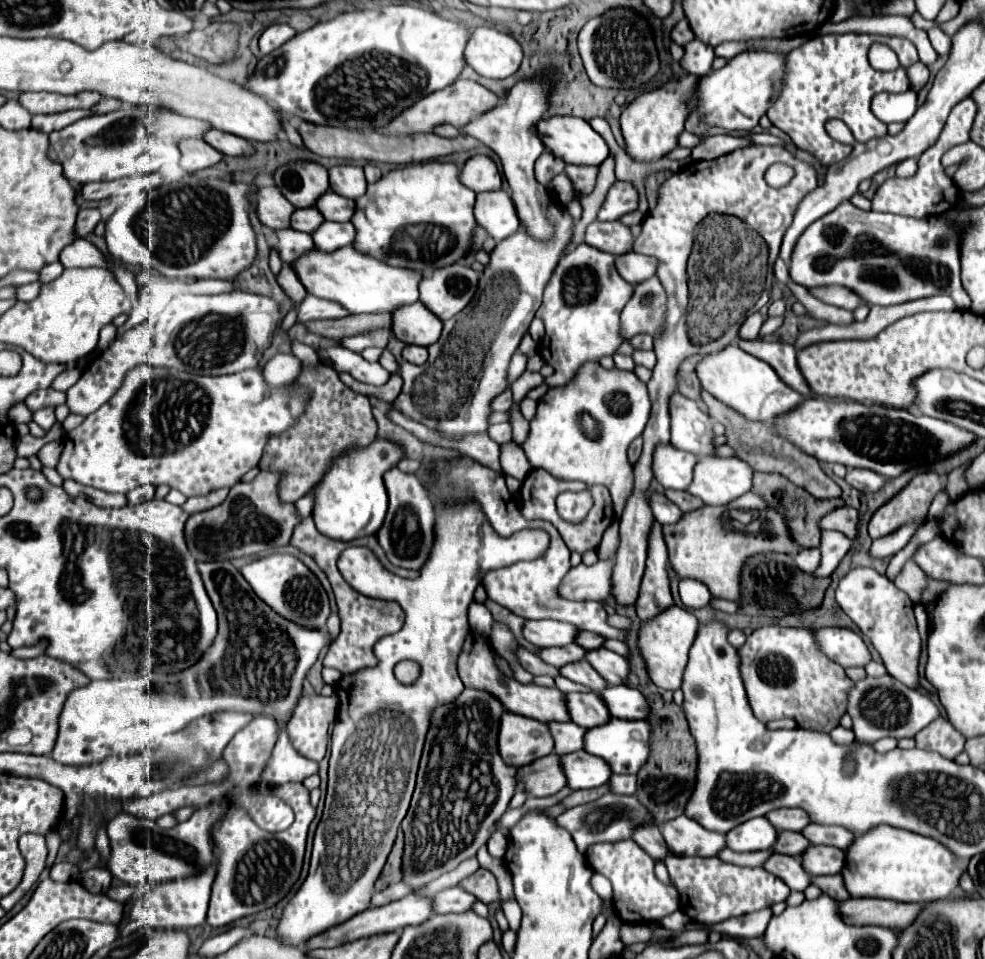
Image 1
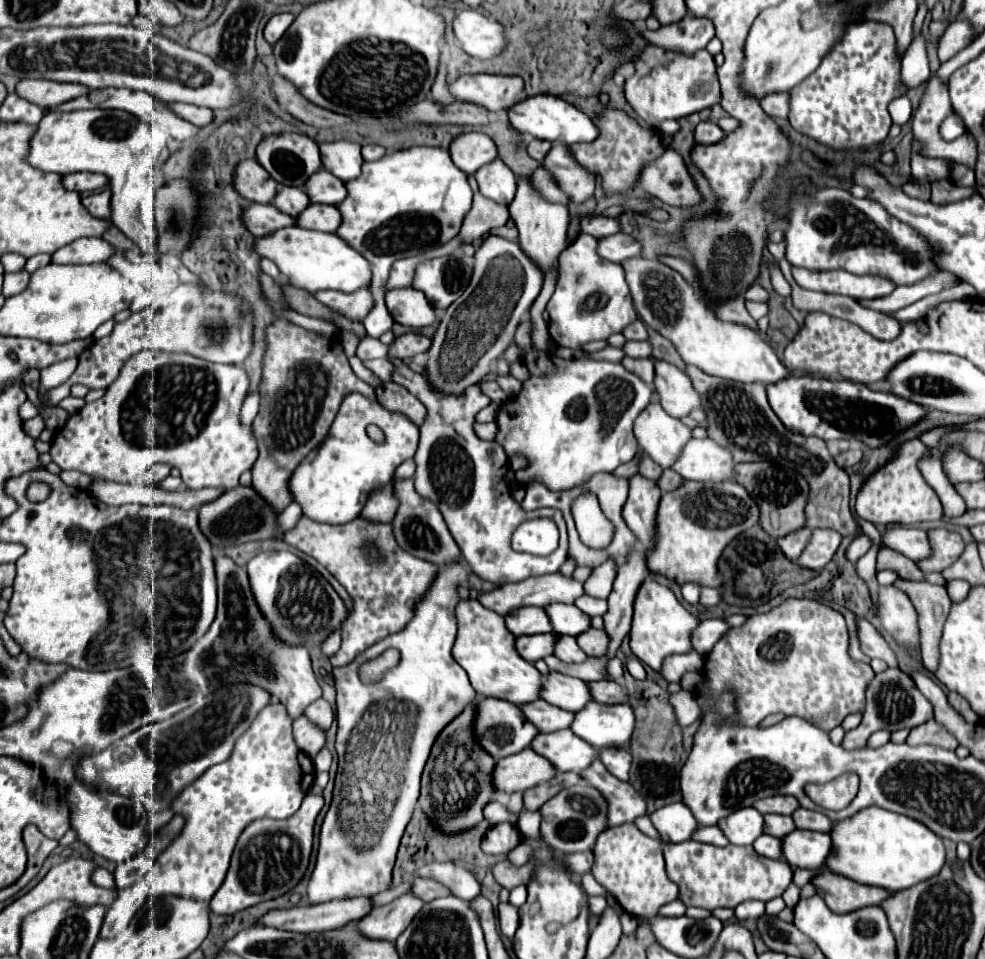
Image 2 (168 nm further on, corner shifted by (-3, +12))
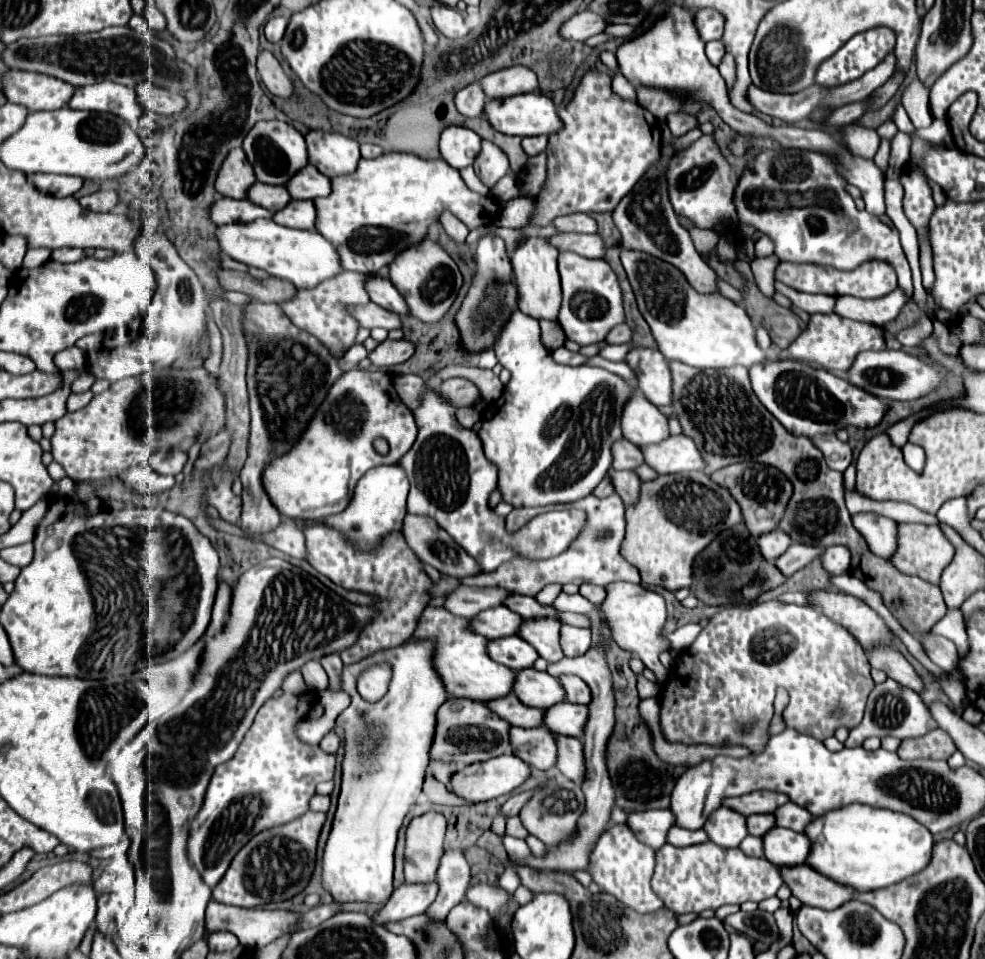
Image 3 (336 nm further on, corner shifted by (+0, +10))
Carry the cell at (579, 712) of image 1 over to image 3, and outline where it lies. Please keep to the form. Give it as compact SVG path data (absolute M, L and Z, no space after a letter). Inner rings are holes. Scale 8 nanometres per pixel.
M534 668L516 672L512 692L518 696L522 704L540 710L546 710L552 704L564 700L564 690L560 682L548 672L538 672Z

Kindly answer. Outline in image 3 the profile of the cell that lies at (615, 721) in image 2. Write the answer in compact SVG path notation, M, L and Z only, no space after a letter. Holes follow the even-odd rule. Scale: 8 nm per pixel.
M558 702L550 708L546 708L544 712L544 724L558 732L558 734L566 734L566 736L578 736L584 730L588 718L588 708L582 704L572 704L572 702Z

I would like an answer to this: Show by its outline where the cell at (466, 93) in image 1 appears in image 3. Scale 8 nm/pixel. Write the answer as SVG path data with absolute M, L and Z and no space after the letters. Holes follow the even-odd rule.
M510 66L498 70L480 80L488 98L506 98L522 92L534 92L538 88L536 74L526 66Z

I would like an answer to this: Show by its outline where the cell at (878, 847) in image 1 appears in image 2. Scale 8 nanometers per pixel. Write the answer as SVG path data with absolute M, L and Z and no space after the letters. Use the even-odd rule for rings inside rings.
M865 808L857 812L857 816L837 822L831 836L833 856L825 862L831 872L859 884L891 888L891 892L911 888L937 876L947 862L945 844L935 832L909 816L883 808Z

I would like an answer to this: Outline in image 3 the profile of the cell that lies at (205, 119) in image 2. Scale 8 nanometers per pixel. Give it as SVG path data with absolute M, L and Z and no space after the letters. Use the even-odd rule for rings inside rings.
M142 82L136 88L138 100L146 110L152 110L156 114L176 114L182 112L186 108L186 100L182 94L174 94L174 92L166 92L164 88L152 86L152 82Z

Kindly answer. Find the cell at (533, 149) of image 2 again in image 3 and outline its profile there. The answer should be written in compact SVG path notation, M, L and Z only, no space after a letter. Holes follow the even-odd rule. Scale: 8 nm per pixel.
M532 136L532 138L522 138L522 148L528 156L534 156L534 154L540 154L546 150L546 144L548 144L548 138L546 136Z

